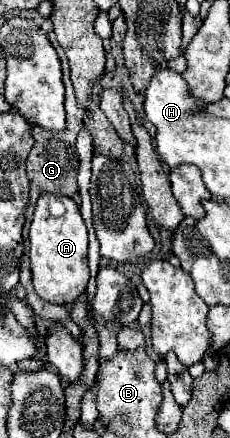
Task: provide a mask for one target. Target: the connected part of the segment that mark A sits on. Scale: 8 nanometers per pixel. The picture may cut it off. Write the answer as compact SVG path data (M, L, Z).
M43 194L37 200L33 222L29 228L31 272L35 292L51 304L75 302L87 288L87 228L75 200L65 196Z

